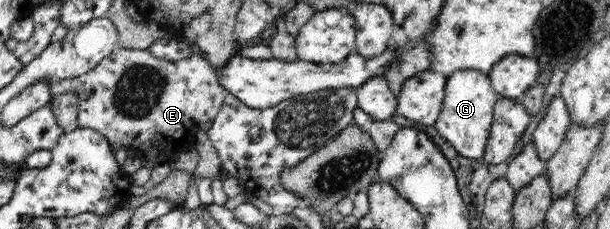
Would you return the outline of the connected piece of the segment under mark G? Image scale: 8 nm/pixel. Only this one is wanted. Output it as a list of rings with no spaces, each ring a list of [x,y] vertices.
[[[470,69],[457,70],[447,77],[442,110],[434,124],[438,134],[464,158],[482,159],[493,125],[495,104],[499,98],[489,75]]]

